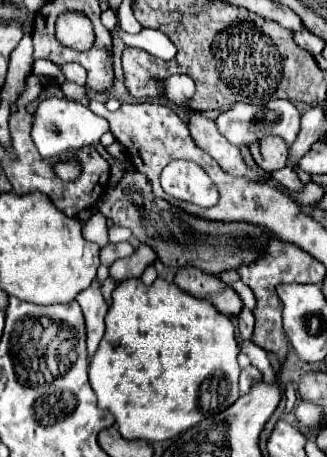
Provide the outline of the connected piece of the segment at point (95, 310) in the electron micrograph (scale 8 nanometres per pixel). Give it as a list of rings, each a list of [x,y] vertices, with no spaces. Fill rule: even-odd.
[[[97,280],[87,290],[83,290],[83,294],[79,294],[77,302],[79,302],[79,306],[83,310],[83,316],[85,316],[87,356],[93,358],[93,354],[99,348],[99,342],[105,334],[105,314],[107,314],[107,308],[109,308],[105,304],[103,296],[101,296]]]

